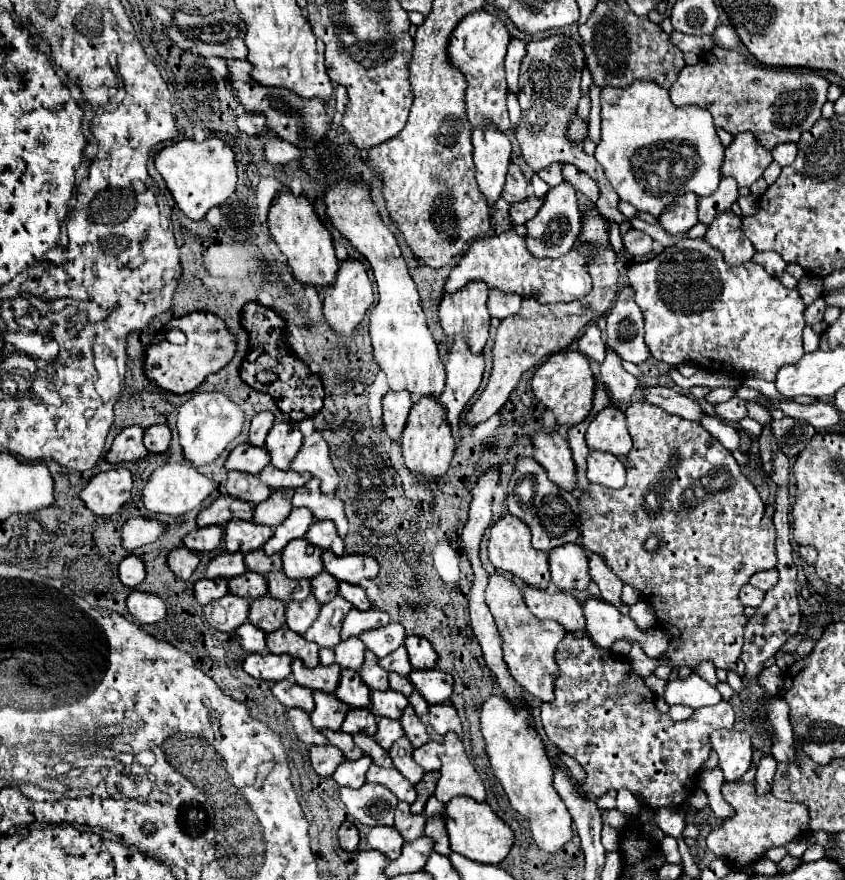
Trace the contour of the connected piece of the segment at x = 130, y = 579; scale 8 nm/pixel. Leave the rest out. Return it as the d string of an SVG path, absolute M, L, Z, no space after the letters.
M130 553L130 555L126 555L124 559L122 559L122 563L120 563L120 581L126 585L126 587L136 587L138 583L142 583L144 581L144 577L146 577L146 567L144 567L144 561L138 557L138 555L134 555L134 553Z

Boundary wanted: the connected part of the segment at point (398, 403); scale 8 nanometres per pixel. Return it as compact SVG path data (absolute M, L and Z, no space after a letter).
M388 391L384 395L384 429L392 441L400 441L400 433L406 425L406 417L410 411L410 395L406 391Z

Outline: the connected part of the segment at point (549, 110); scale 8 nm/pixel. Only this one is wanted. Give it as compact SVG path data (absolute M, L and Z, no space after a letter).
M548 35L544 39L530 41L526 47L526 57L520 65L520 89L518 89L518 101L522 107L522 117L516 125L516 139L522 149L524 161L540 171L556 161L566 161L576 165L578 169L586 171L592 179L596 179L600 187L600 199L596 203L596 209L616 221L616 223L628 223L628 219L618 211L618 195L610 187L610 183L604 177L602 167L594 157L588 157L584 153L584 145L570 145L566 139L570 117L576 115L578 103L580 103L580 77L584 69L584 53L578 41L574 41L568 35Z

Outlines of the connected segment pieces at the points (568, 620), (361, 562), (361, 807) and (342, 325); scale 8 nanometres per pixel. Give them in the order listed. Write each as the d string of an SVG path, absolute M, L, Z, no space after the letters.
M524 587L522 589L524 601L528 609L538 617L538 619L554 619L566 627L566 631L572 631L576 635L584 633L586 619L582 615L580 603L574 595L568 595L560 589L546 589L538 591L536 587Z
M332 551L322 553L324 569L334 575L338 581L348 583L360 583L362 579L374 579L378 575L378 561L372 555L362 553L350 553L348 555L334 555Z
M364 783L360 789L340 789L340 799L348 807L348 813L362 825L394 825L394 807L398 797L382 785Z
M346 257L336 273L336 279L330 287L326 287L326 291L322 291L324 297L324 317L328 321L328 325L338 333L338 335L350 335L354 331L354 327L364 319L366 309L372 305L374 301L374 291L372 291L372 283L366 275L366 267L360 259L354 257Z

